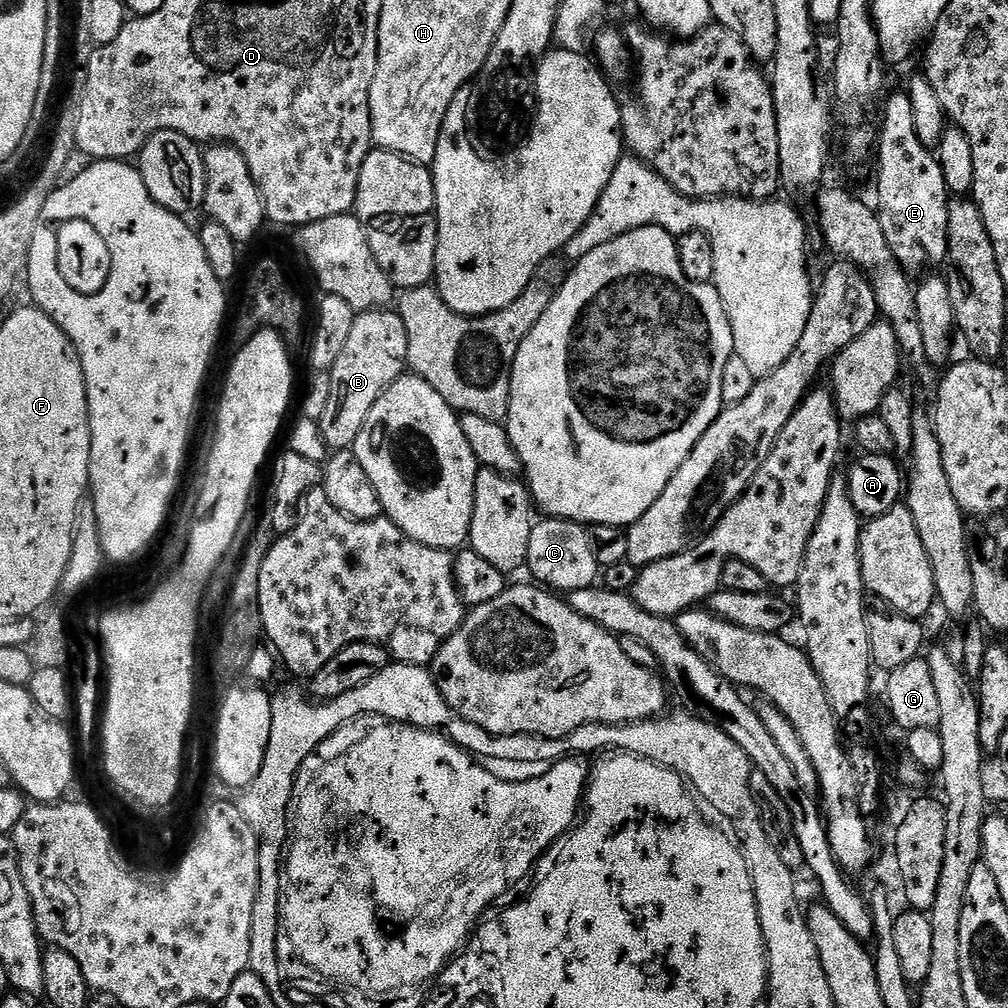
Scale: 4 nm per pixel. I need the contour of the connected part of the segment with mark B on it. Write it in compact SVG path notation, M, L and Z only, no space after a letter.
M374 308L356 315L346 346L328 373L330 398L318 421L320 433L329 450L333 453L346 452L355 445L358 434L362 434L362 426L366 426L366 418L374 402L382 398L384 391L397 378L405 375L407 363L406 322L402 322L399 311Z

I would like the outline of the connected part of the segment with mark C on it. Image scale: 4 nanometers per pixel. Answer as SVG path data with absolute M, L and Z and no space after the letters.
M537 519L530 534L530 550L526 565L527 571L532 571L531 579L560 594L593 587L602 569L594 558L594 546L588 534L589 529L583 524L577 524L575 520Z

